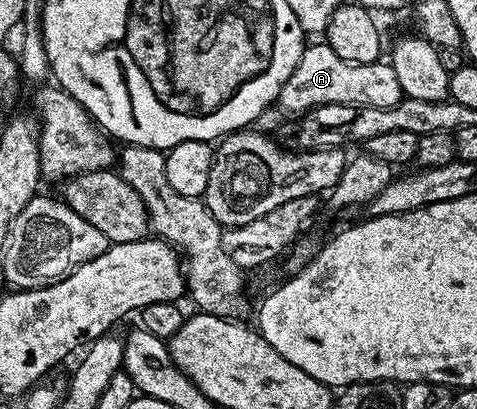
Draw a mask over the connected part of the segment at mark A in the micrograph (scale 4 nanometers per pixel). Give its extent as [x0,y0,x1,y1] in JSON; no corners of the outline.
[277,42,403,114]

